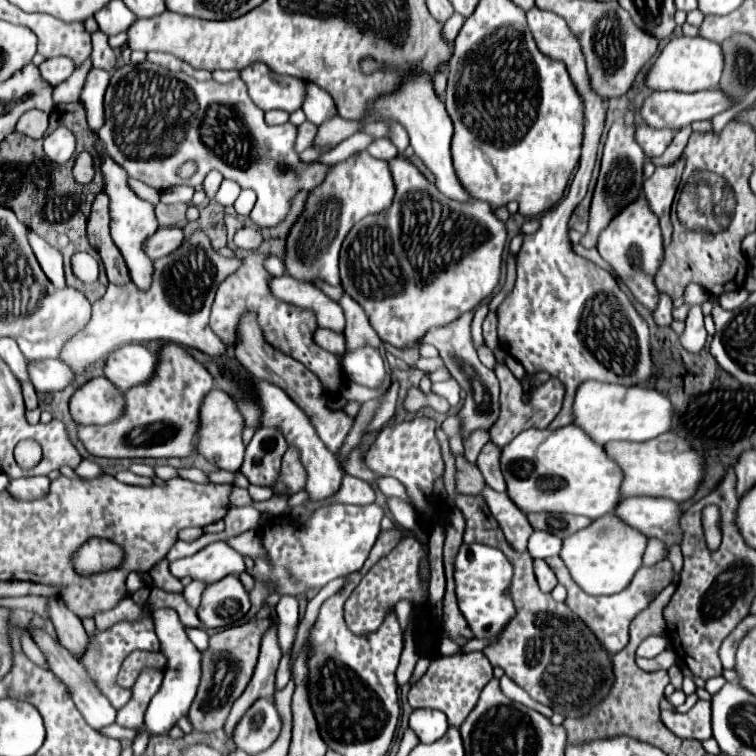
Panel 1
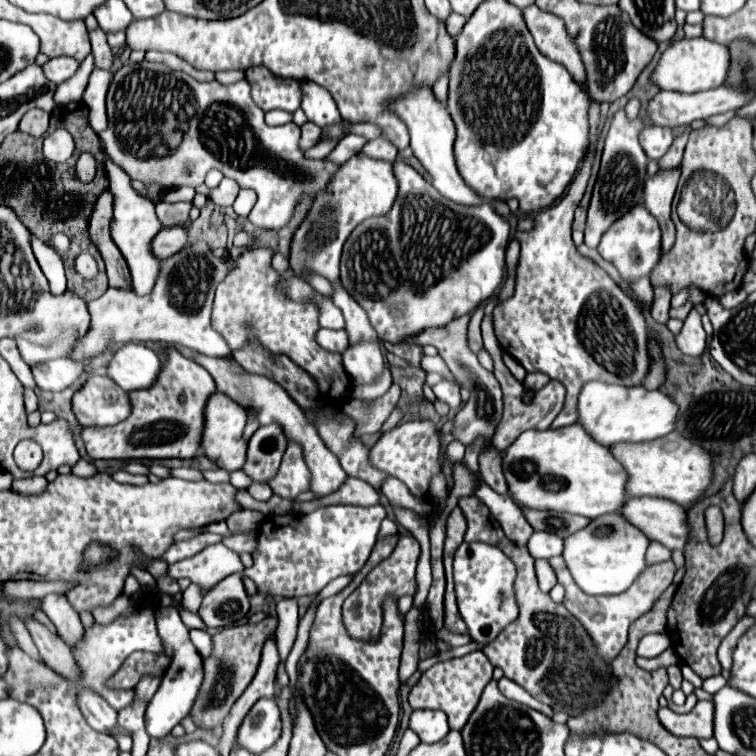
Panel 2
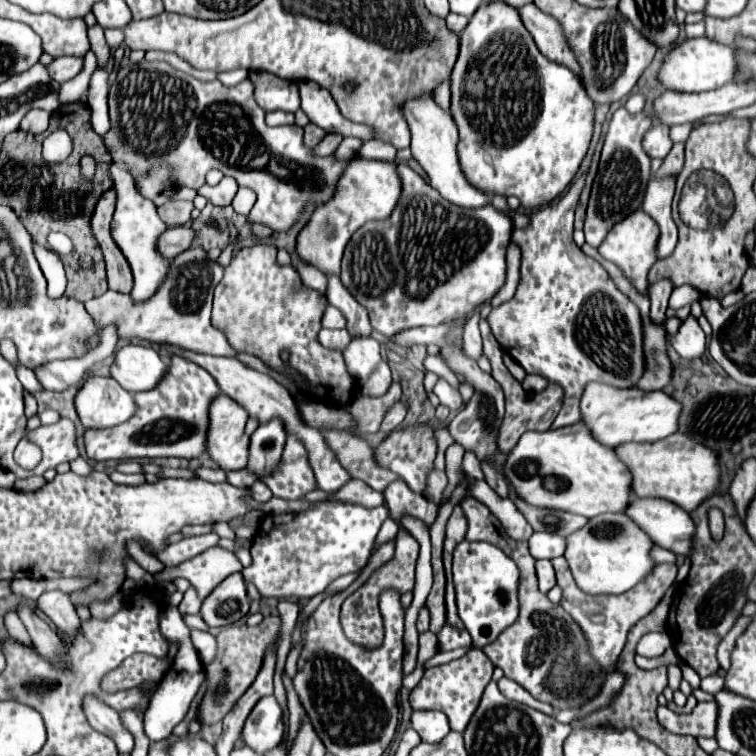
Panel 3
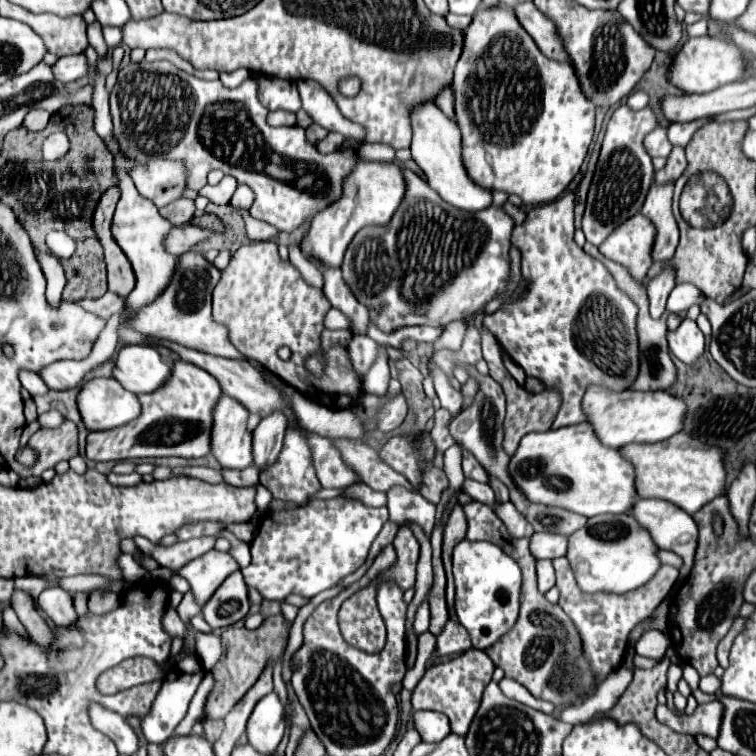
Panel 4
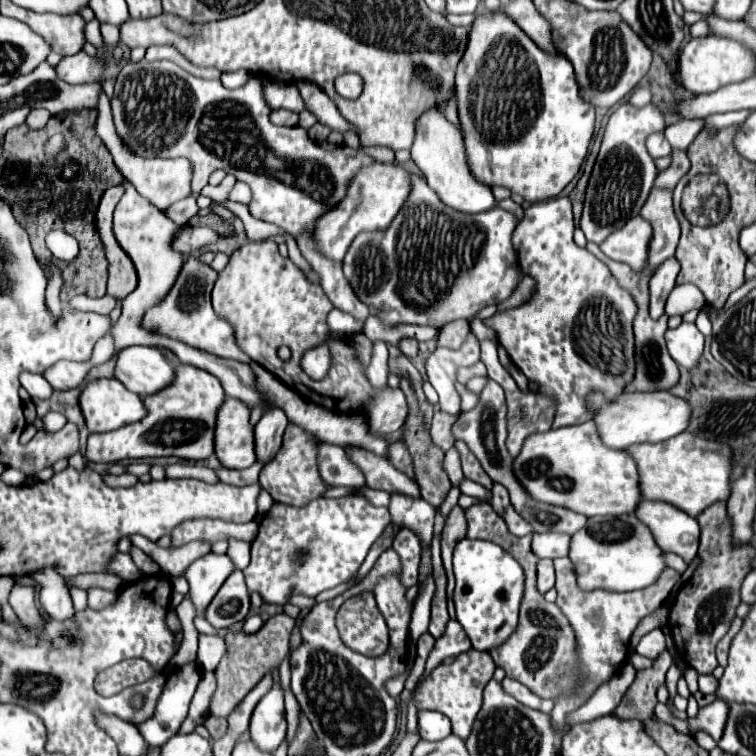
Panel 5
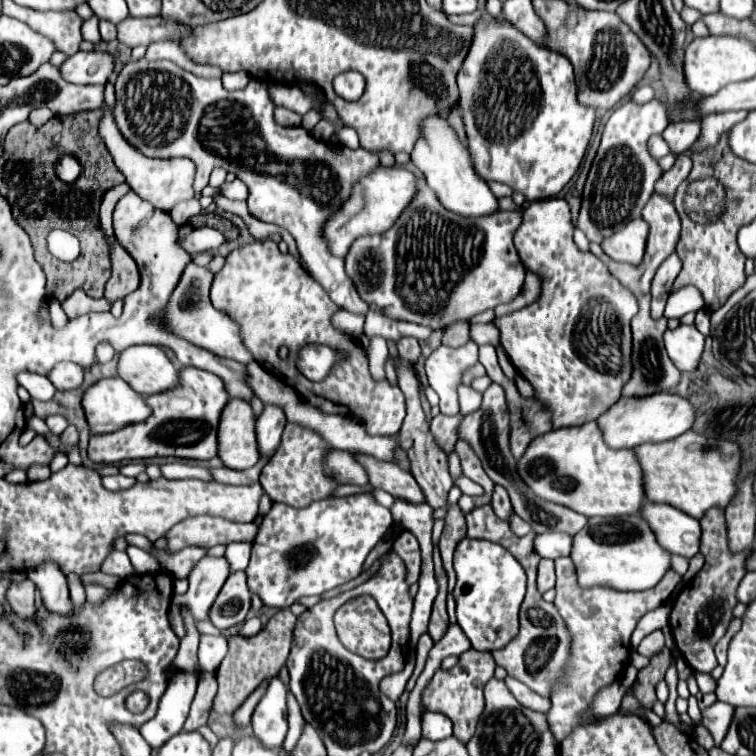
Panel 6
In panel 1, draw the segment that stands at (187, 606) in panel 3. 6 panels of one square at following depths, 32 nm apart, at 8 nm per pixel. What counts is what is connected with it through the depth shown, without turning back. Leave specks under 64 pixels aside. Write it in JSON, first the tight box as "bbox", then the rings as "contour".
{"bbox":[184,580,206,608],"contour":[[[192,580],[192,582],[184,588],[184,596],[186,596],[186,600],[188,600],[188,604],[190,604],[192,608],[196,608],[196,606],[200,604],[200,594],[202,594],[204,588],[206,588],[206,584],[202,584],[202,580]]]}

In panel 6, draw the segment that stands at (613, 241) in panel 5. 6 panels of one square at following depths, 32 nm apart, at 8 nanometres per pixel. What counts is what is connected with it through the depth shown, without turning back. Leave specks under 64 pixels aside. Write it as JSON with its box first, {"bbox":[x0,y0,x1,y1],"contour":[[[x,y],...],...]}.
{"bbox":[602,218,650,264],"contour":[[[638,218],[630,220],[626,228],[616,232],[614,236],[606,238],[602,242],[602,250],[616,262],[626,262],[626,264],[640,264],[642,256],[646,252],[646,236],[650,232],[650,226]]]}

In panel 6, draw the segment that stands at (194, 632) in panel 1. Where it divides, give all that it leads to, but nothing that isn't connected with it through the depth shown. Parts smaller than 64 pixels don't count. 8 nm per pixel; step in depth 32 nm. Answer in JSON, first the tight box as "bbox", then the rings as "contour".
{"bbox":[198,636,228,672],"contour":[[[200,636],[198,662],[202,672],[216,672],[226,652],[228,652],[228,642],[224,636]]]}

